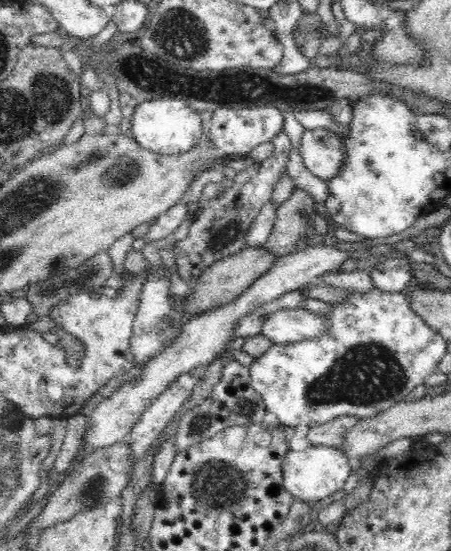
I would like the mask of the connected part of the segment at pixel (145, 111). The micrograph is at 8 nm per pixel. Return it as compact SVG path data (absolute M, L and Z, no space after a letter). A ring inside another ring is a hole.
M158 98L137 103L132 116L130 134L143 147L159 154L183 154L199 144L204 134L199 111L180 98Z

